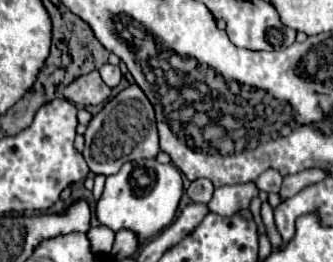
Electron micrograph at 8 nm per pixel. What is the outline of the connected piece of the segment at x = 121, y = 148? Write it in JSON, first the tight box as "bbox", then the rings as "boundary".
{"bbox":[83,85,159,175],"boundary":[[[129,85],[117,97],[113,97],[89,123],[85,131],[83,157],[95,175],[113,175],[127,161],[157,157],[159,137],[155,127],[153,105],[137,85]]]}

